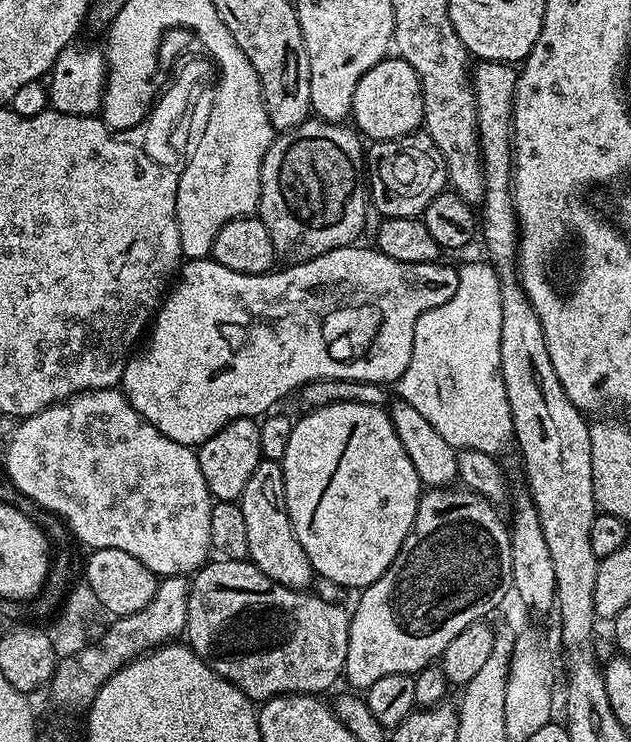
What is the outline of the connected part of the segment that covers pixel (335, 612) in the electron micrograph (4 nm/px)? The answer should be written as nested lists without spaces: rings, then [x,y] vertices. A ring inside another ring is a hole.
[[[213,559],[203,565],[190,580],[186,626],[184,627],[186,643],[188,647],[194,650],[194,654],[198,654],[198,658],[202,658],[202,662],[206,662],[206,666],[210,666],[210,670],[214,670],[222,678],[226,678],[226,682],[238,686],[238,690],[242,690],[242,694],[246,694],[248,699],[253,702],[263,702],[272,699],[274,696],[287,696],[289,694],[324,694],[327,688],[333,687],[332,689],[335,689],[337,687],[337,685],[335,686],[336,679],[345,675],[344,663],[346,662],[352,617],[347,607],[344,609],[342,605],[335,604],[332,600],[323,600],[322,597],[311,596],[310,593],[311,591],[308,590],[287,588],[270,578],[266,578],[266,574],[262,574],[262,570],[255,568],[247,559]]]

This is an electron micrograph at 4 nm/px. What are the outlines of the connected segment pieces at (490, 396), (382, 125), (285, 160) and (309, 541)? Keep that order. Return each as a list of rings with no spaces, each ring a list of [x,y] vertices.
[[[483,259],[468,264],[459,269],[460,285],[450,298],[450,302],[442,302],[434,310],[426,310],[418,318],[418,322],[410,333],[412,337],[412,353],[410,366],[400,375],[398,387],[399,399],[404,400],[414,410],[424,412],[424,360],[432,368],[436,368],[436,380],[428,384],[432,392],[436,392],[436,416],[430,410],[424,412],[426,422],[450,442],[450,446],[457,450],[472,449],[491,454],[500,454],[507,446],[512,435],[512,411],[510,402],[506,398],[506,386],[500,373],[500,343],[502,342],[502,294],[500,293],[500,275],[496,273],[491,263]]]
[[[403,62],[388,63],[378,63],[366,74],[362,74],[354,90],[351,119],[356,120],[355,127],[365,137],[366,135],[376,136],[372,138],[407,136],[409,131],[415,129],[418,122],[424,118],[422,90],[416,83],[414,66]]]
[[[309,118],[296,128],[281,131],[266,150],[260,171],[258,215],[270,230],[281,261],[300,264],[359,241],[364,204],[366,208],[366,148],[348,126]]]
[[[341,400],[313,408],[301,420],[292,425],[290,446],[286,446],[286,454],[282,461],[284,470],[284,504],[288,507],[288,517],[294,526],[294,534],[298,542],[302,542],[302,550],[306,550],[306,558],[310,558],[312,571],[317,577],[325,576],[332,584],[341,584],[344,588],[363,590],[371,586],[378,578],[382,578],[385,570],[392,565],[394,558],[400,552],[402,542],[412,533],[412,523],[418,510],[418,502],[422,495],[422,485],[418,478],[418,470],[414,470],[414,462],[410,462],[410,454],[402,446],[396,428],[392,425],[392,417],[384,408],[366,406],[358,402]]]

